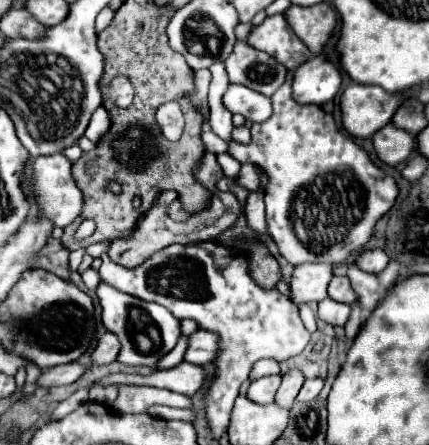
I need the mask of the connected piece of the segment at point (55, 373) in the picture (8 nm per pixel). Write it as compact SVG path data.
M68 363L68 365L62 365L62 367L52 367L52 369L46 369L40 375L38 385L40 387L70 385L70 383L78 381L88 369L90 369L90 365L82 365L82 363Z

